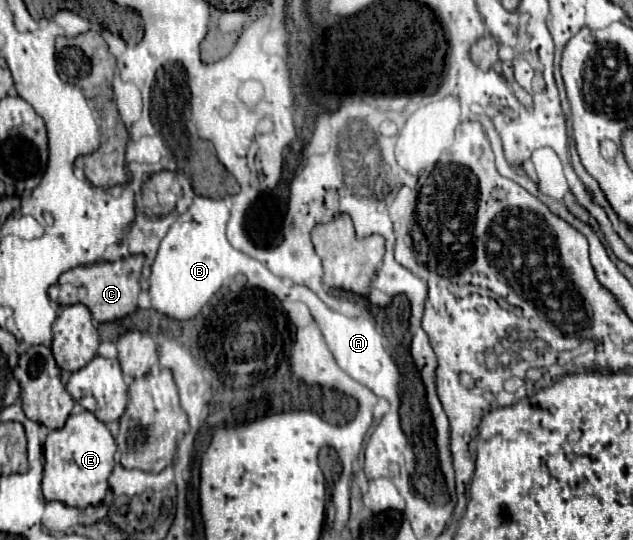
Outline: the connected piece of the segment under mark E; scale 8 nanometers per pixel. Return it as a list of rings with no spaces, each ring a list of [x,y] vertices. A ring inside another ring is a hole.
[[[90,411],[70,415],[62,429],[50,431],[44,443],[44,477],[42,493],[48,501],[60,501],[72,507],[100,505],[110,491],[108,477],[114,469],[116,441],[108,427]]]

